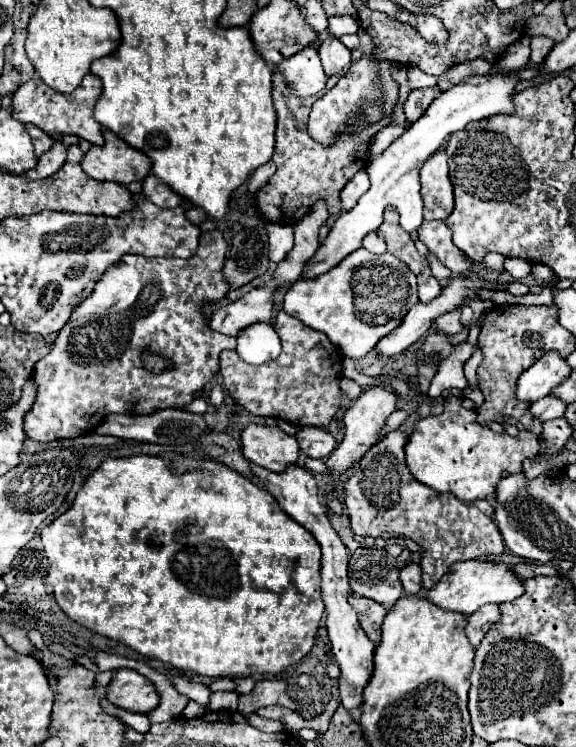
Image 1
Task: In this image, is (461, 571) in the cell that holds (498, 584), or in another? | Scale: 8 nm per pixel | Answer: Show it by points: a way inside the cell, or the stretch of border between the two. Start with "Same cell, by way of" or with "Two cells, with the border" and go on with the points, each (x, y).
Same cell, by way of (480, 587)

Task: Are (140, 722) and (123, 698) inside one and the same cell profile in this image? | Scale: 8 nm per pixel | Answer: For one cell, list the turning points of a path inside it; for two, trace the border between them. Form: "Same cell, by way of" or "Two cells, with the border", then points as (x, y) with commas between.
Two cells, with the border (107, 699), (107, 701), (110, 701), (112, 704), (114, 704), (114, 706), (117, 706), (118, 708), (122, 708), (122, 710), (147, 715)

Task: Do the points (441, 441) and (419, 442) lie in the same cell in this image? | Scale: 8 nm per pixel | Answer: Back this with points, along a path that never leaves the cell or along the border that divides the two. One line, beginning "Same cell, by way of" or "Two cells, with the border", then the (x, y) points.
Same cell, by way of (430, 444)

